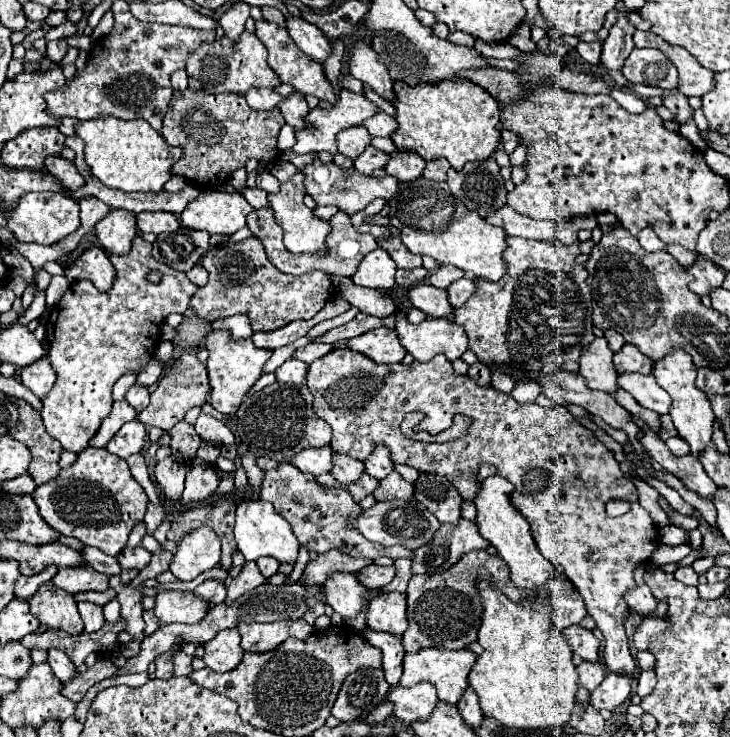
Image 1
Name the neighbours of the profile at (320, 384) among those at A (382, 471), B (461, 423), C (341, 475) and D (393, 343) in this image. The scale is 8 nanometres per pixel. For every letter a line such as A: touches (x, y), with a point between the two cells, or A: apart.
A: touches (386, 446)
B: touches (466, 429)
C: touches (348, 455)
D: touches (369, 357)

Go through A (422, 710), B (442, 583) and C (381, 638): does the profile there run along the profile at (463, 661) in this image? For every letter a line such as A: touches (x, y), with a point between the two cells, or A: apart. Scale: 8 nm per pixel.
A: touches (422, 681)
B: touches (436, 647)
C: touches (401, 667)

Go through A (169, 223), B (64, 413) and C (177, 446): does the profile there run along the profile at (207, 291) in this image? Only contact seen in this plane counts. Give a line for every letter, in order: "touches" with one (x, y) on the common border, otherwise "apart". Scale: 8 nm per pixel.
A: apart
B: touches (191, 297)
C: apart

